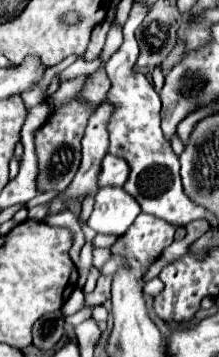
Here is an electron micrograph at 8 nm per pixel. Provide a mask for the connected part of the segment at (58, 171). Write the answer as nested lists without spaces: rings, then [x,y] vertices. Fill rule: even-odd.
[[[99,68],[97,72],[85,78],[83,88],[77,92],[77,96],[69,100],[67,104],[63,104],[59,110],[55,110],[53,116],[35,132],[35,154],[37,154],[37,164],[39,164],[37,192],[61,194],[71,184],[81,164],[81,138],[87,126],[87,120],[91,112],[105,100],[105,94],[109,88],[111,88],[111,82],[107,80],[107,72]]]

